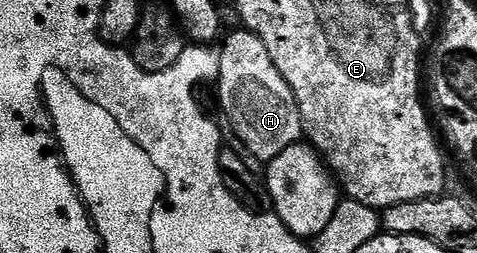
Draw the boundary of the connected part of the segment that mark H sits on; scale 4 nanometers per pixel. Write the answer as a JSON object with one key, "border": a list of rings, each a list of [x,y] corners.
{"border":[[[241,31],[221,42],[218,58],[220,71],[216,78],[222,109],[230,120],[233,136],[240,138],[257,159],[269,163],[288,147],[303,140],[302,116],[292,87],[276,71],[268,47],[254,33]]]}

